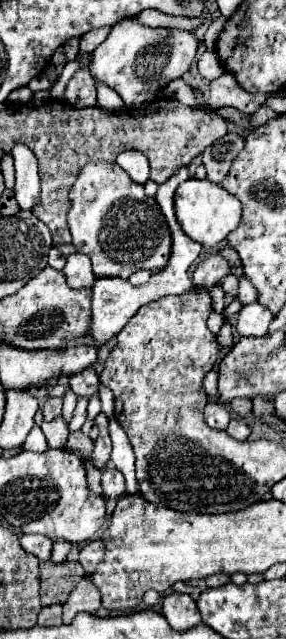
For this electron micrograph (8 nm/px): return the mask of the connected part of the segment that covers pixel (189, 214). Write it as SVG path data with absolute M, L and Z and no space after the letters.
M190 178L180 184L174 194L174 208L176 220L182 226L184 234L188 234L188 238L194 238L194 242L200 242L206 248L218 246L222 240L226 240L226 234L230 234L240 224L238 198L226 192L220 184L212 184L210 180Z

